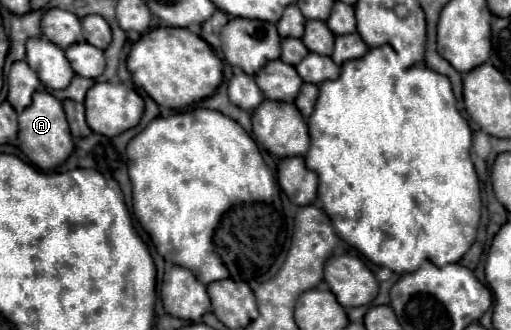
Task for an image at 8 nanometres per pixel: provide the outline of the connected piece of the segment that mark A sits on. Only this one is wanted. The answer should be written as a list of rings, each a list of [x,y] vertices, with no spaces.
[[[34,92],[32,104],[18,116],[18,146],[32,164],[42,170],[58,168],[74,148],[62,102],[48,92]]]

